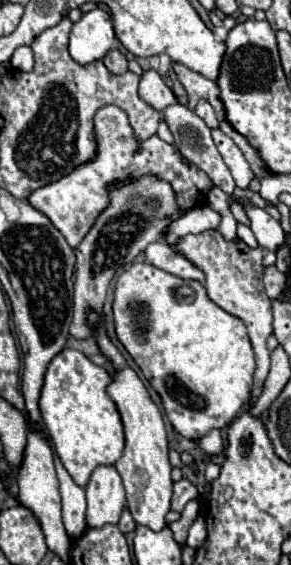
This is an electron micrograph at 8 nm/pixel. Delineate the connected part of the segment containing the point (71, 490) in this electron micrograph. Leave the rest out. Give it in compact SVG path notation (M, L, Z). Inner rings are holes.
M55 456L55 468L57 478L61 484L61 498L63 498L63 524L71 538L79 538L87 530L87 502L85 502L85 490L79 488L67 470L61 466L59 458Z

